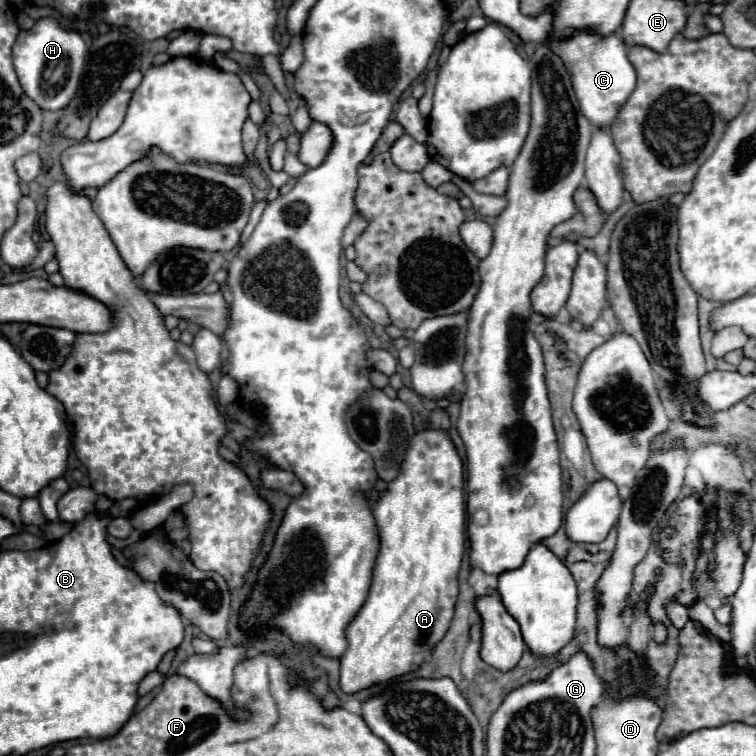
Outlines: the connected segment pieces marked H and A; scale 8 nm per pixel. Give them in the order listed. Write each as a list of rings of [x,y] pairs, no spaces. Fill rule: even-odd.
[[[40,18],[30,30],[20,30],[12,46],[14,68],[24,94],[42,110],[60,110],[68,106],[82,78],[87,55],[88,47],[82,36],[76,30],[64,30],[54,18]]]
[[[444,430],[418,432],[404,456],[400,474],[388,484],[372,514],[380,530],[380,552],[374,566],[370,594],[352,622],[346,626],[348,648],[340,658],[340,690],[356,694],[364,688],[404,676],[424,664],[434,646],[444,638],[458,596],[458,572],[466,548],[462,460]]]

